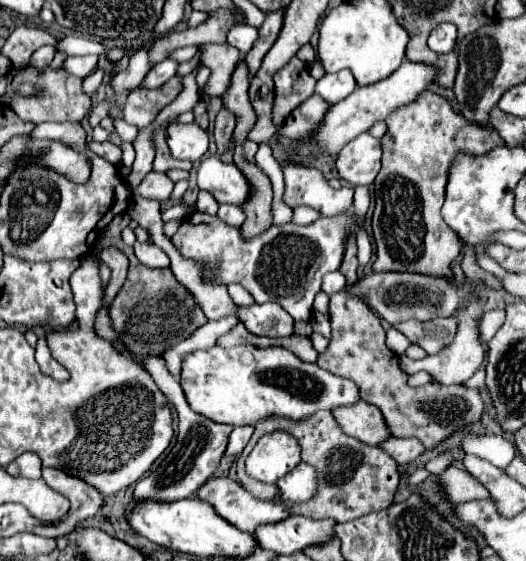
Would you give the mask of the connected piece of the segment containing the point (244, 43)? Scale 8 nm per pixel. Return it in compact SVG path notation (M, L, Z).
M242 24L242 26L234 26L228 32L228 40L226 42L236 46L242 54L246 54L254 46L256 38L258 38L258 28L250 26L250 24Z

